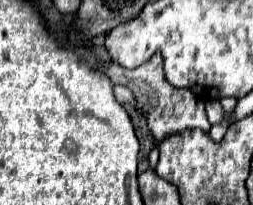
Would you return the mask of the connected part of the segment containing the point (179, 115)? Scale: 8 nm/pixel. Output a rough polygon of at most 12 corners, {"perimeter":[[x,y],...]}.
{"perimeter":[[161,54],[135,70],[101,72],[127,86],[157,142],[183,130],[211,130],[205,104],[171,88]]}

